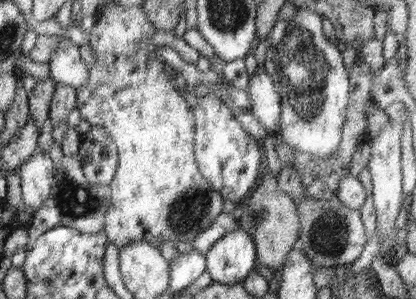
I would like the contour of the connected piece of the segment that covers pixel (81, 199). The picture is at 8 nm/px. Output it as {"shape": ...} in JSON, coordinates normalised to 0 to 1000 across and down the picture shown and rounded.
{"shape":[[[151,522],[147,548],[132,548],[132,592],[123,612],[118,666],[108,666],[103,686],[82,709],[75,749],[65,759],[65,779],[75,809],[94,799],[108,776],[137,763],[137,756],[173,759],[192,783],[240,783],[252,766],[252,712],[267,689],[269,642],[262,622],[219,615],[202,589],[200,548],[188,522]]]}

